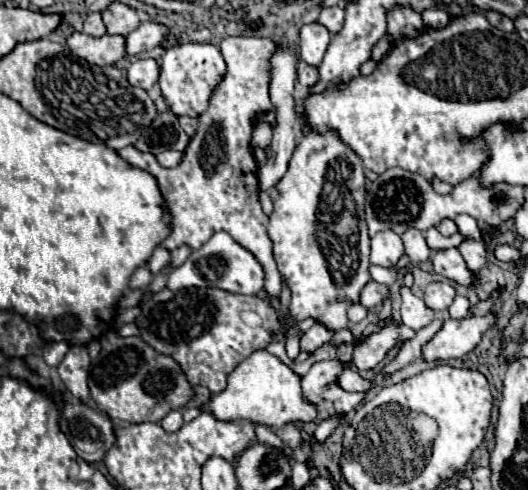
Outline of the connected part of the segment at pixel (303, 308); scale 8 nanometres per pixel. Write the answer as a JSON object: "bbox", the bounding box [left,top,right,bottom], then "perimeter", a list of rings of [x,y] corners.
{"bbox":[267,122,371,330],"perimeter":[[[301,122],[301,138],[293,150],[289,160],[287,172],[273,186],[267,190],[273,202],[269,236],[273,240],[273,256],[279,266],[279,272],[289,282],[293,292],[289,312],[295,320],[305,320],[307,316],[315,316],[321,324],[331,330],[341,330],[349,324],[347,320],[347,306],[359,300],[359,292],[371,280],[369,278],[369,234],[365,224],[365,174],[363,162],[333,130],[319,134],[309,126],[309,122]]]}

